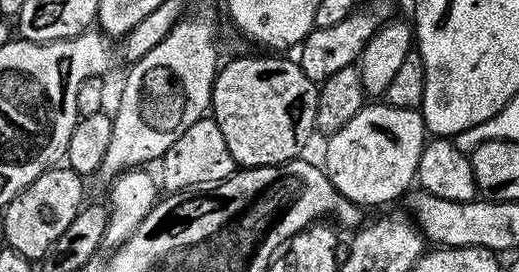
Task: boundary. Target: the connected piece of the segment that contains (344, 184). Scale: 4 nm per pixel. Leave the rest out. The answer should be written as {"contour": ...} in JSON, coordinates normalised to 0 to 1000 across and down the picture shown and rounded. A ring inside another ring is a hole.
{"contour":[[[711,379],[701,401],[661,467],[661,482],[645,482],[624,522],[626,592],[622,618],[634,669],[672,735],[697,761],[709,754],[742,754],[748,739],[765,739],[790,706],[803,662],[807,570],[815,570],[823,515],[819,441],[802,401],[771,401],[740,379]]]}

